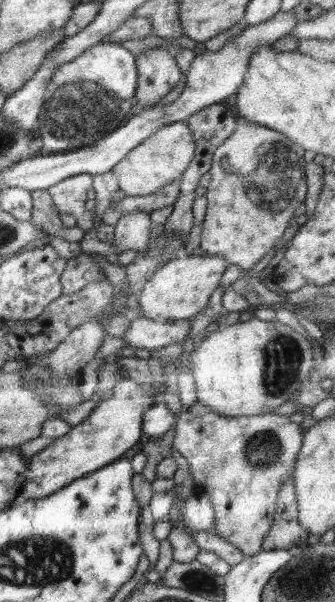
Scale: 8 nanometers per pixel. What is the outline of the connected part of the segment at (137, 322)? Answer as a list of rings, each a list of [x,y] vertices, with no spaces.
[[[132,317],[122,339],[133,349],[148,348],[149,351],[161,349],[171,344],[180,344],[190,332],[187,319],[162,322],[145,317]]]

